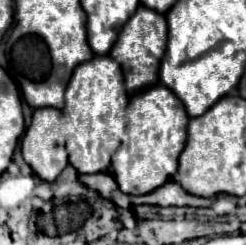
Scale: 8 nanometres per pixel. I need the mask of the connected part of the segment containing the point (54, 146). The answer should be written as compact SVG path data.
M41 108L33 112L33 122L21 139L21 152L41 180L53 182L61 174L67 166L61 110Z

